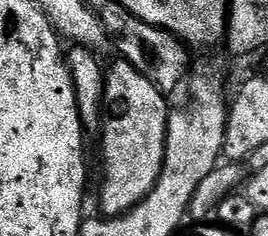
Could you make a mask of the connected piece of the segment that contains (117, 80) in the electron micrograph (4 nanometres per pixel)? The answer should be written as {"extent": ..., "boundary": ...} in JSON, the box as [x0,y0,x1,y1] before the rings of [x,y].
{"extent":[98,60,169,218],"boundary":[[[116,60],[104,80],[104,129],[98,137],[104,179],[100,182],[100,210],[105,218],[123,218],[154,189],[162,172],[168,135],[169,99],[138,68]]]}

